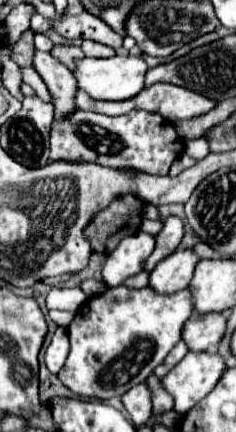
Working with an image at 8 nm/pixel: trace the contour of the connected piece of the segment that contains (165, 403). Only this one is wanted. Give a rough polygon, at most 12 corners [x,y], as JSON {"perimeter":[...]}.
{"perimeter":[[156,375],[148,377],[152,391],[152,411],[170,411],[174,399]]}

